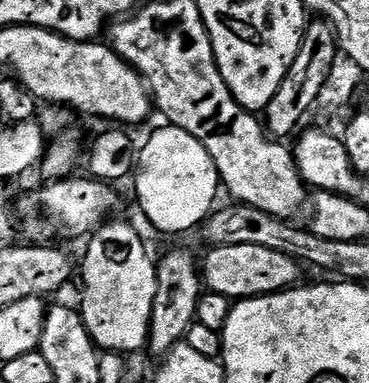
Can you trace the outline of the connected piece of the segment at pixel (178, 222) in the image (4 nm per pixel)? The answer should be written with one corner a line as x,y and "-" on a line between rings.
172,124
163,126
149,137
137,154
134,187
138,203
152,226
162,233
184,233
190,229
195,230
215,210
214,203
222,185
217,166
205,146
181,127

